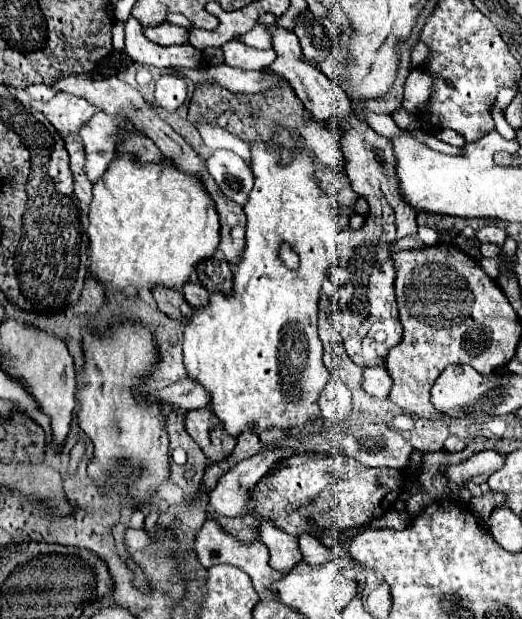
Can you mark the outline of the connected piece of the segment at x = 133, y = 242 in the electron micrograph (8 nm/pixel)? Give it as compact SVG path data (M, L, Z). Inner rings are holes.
M117 153L105 175L93 185L93 201L89 211L89 233L91 233L91 271L107 289L125 291L133 287L173 287L181 289L191 271L203 259L209 259L219 245L219 219L213 207L213 199L205 195L205 187L191 175L177 171L169 159L161 163L139 163L135 155Z

